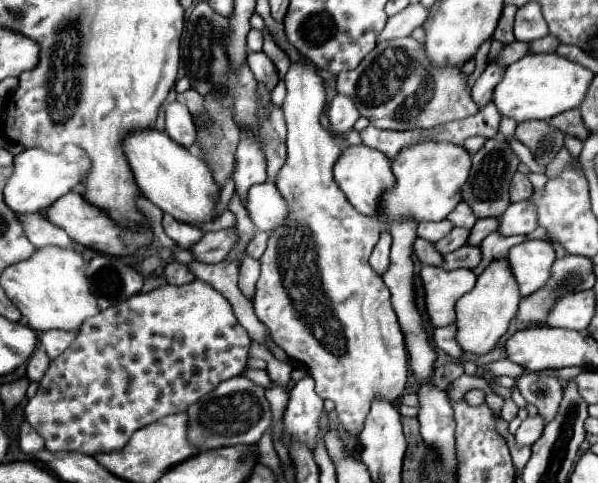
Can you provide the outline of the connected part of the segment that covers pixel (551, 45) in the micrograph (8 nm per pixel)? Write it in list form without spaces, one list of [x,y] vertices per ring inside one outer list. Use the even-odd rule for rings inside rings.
[[[546,35],[542,39],[536,39],[536,41],[530,41],[530,49],[534,53],[552,53],[556,51],[560,45],[560,39],[554,37],[554,35]]]

